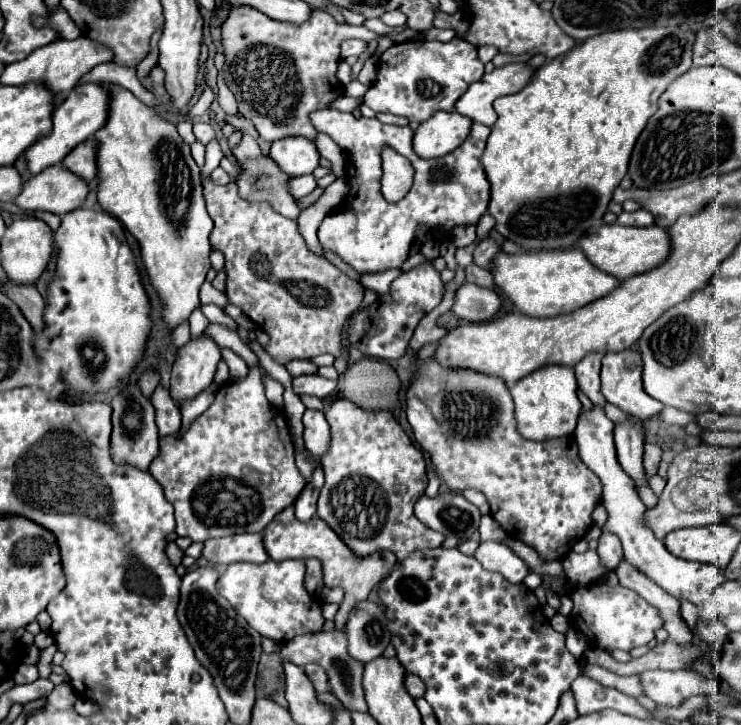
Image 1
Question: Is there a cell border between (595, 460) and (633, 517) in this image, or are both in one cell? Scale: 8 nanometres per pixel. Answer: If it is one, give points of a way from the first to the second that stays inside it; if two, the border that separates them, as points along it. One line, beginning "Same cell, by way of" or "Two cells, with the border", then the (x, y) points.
Same cell, by way of (602, 467)

